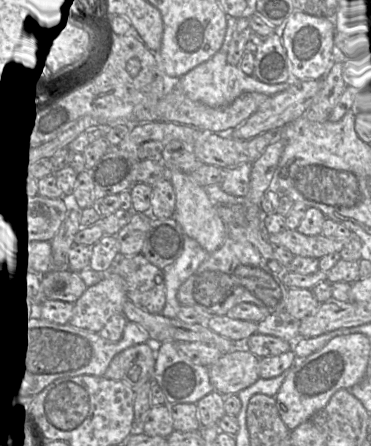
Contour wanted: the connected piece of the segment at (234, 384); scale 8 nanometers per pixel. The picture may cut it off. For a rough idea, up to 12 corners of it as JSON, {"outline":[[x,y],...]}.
{"outline":[[244,347],[209,368],[214,391],[237,394],[259,378],[260,358]]}

